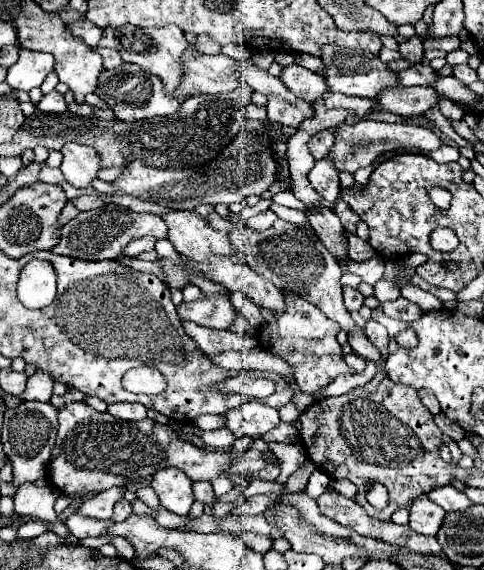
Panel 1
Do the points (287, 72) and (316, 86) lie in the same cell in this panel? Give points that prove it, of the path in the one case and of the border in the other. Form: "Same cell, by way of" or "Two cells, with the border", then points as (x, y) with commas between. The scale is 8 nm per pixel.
Same cell, by way of (299, 85)

